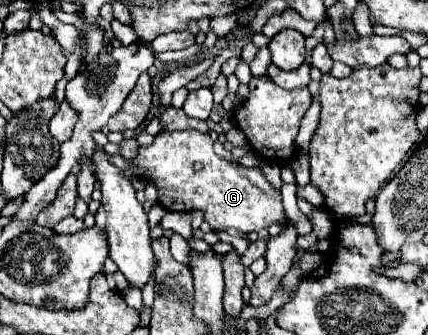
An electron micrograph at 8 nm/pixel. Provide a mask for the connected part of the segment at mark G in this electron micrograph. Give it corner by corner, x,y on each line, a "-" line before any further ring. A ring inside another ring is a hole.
198,130
160,132
150,146
142,146
138,150
138,158
132,162
148,170
148,180
156,184
160,192
160,204
166,210
204,210
204,218
214,232
236,228
244,234
250,234
272,224
288,222
280,190
276,190
264,178
260,168
244,168
218,158
214,154
210,136

